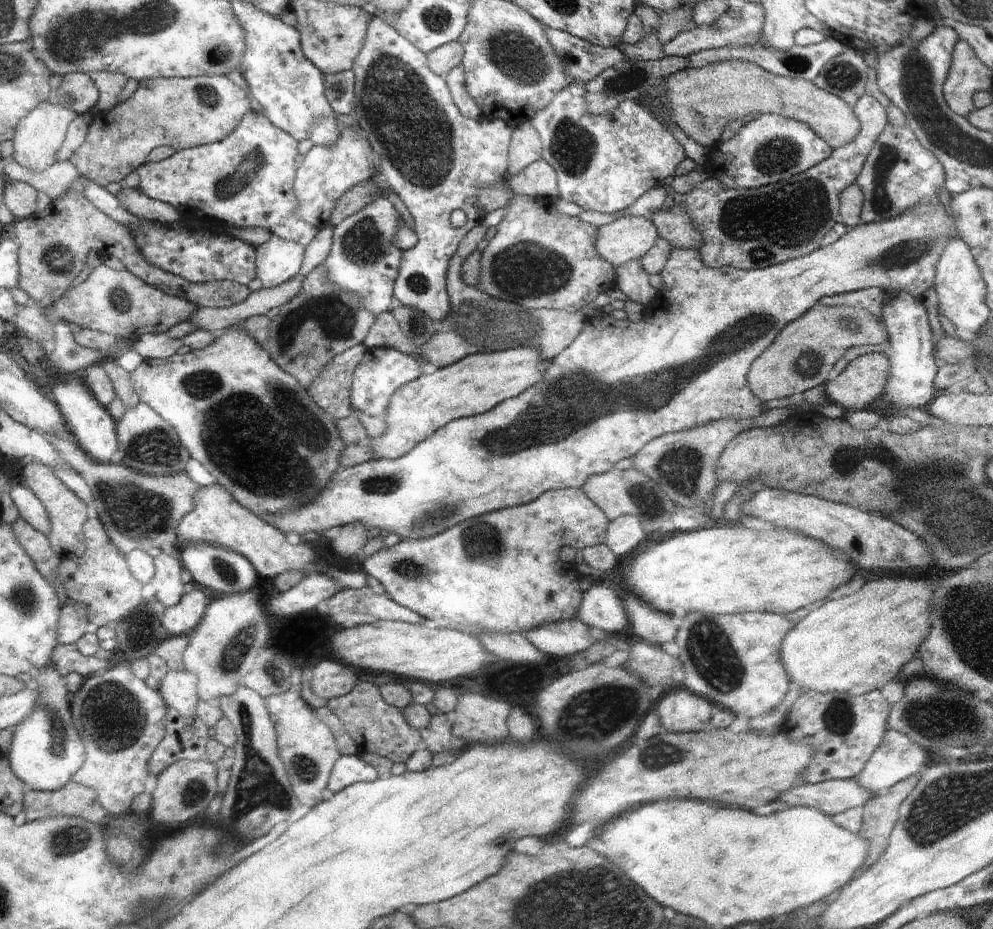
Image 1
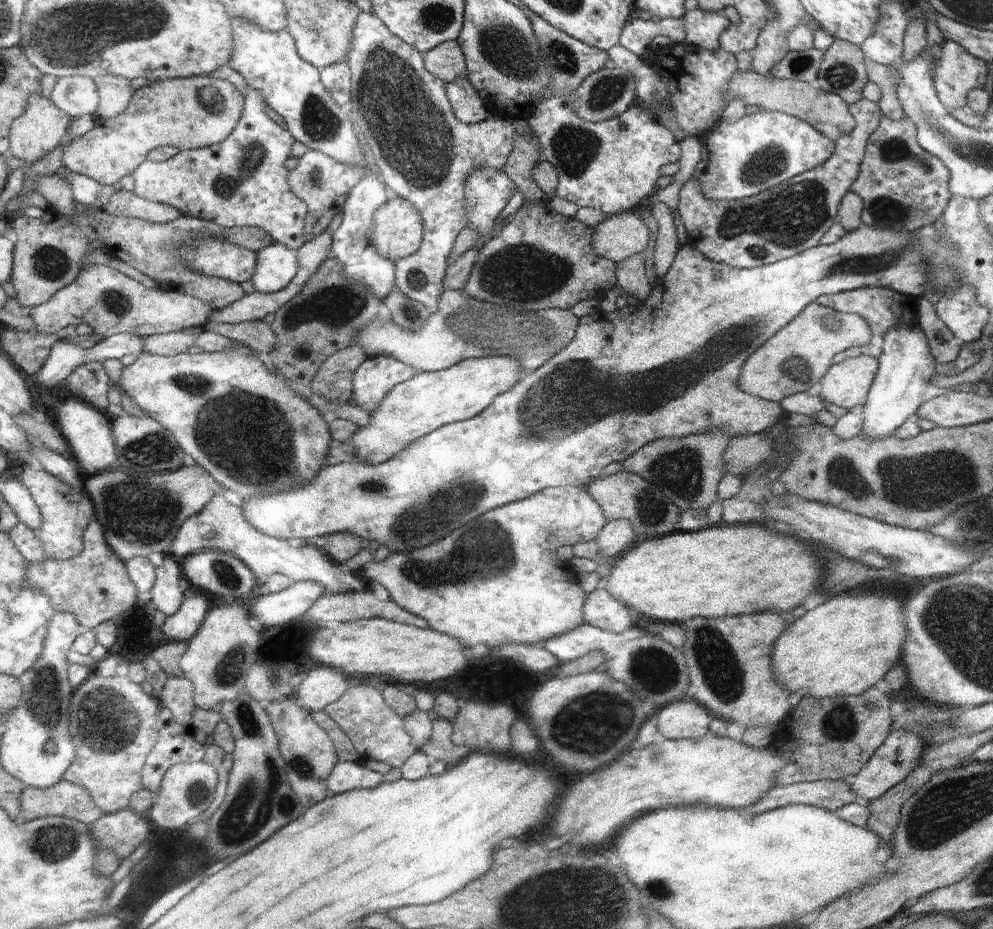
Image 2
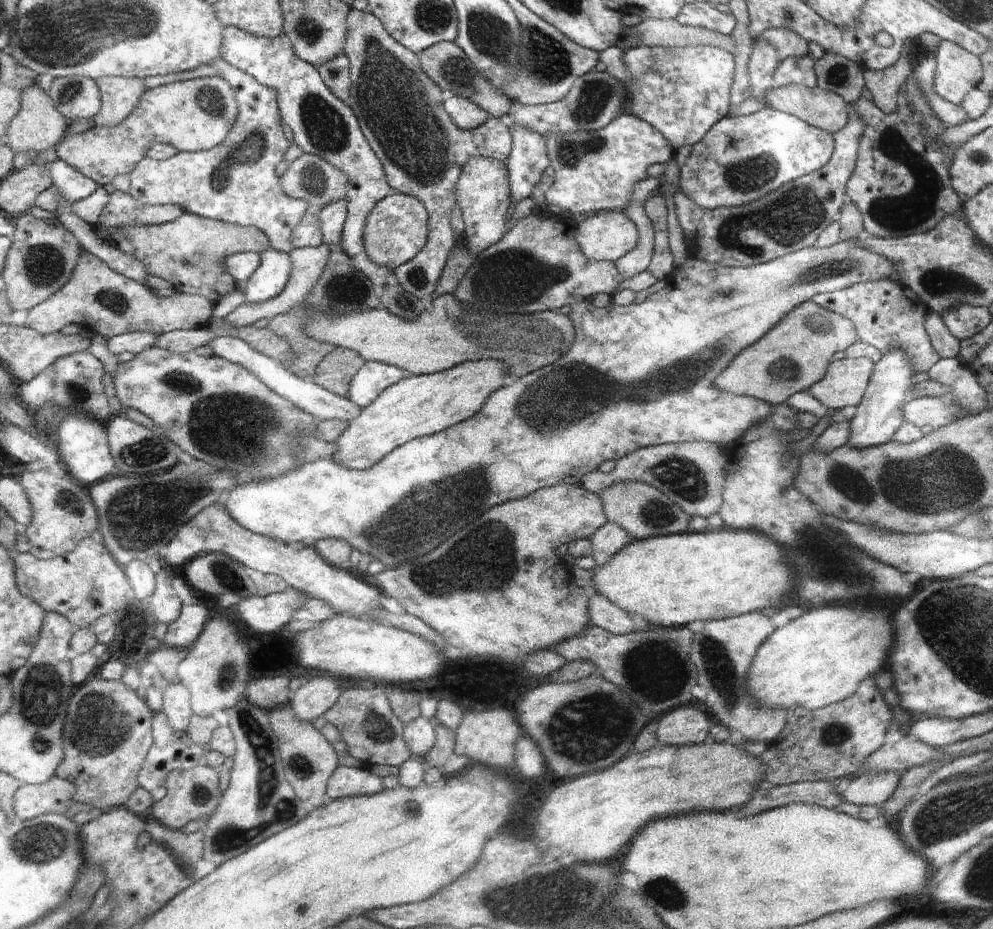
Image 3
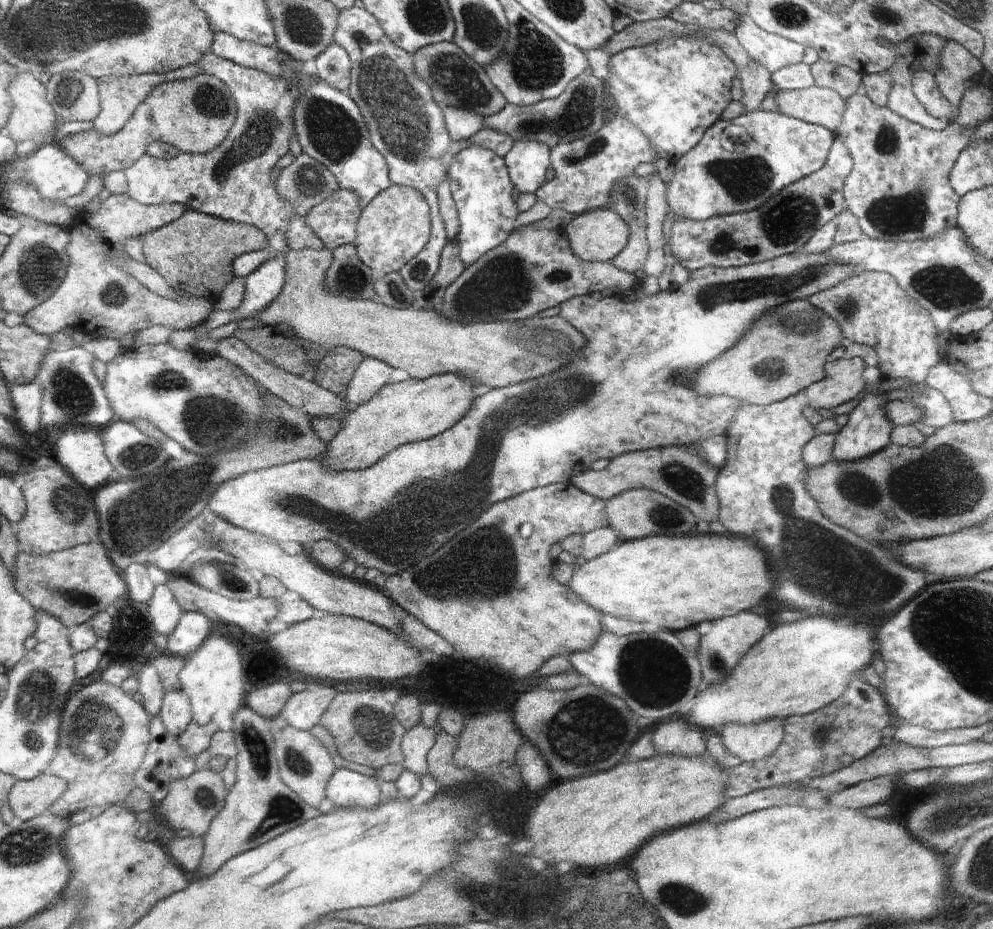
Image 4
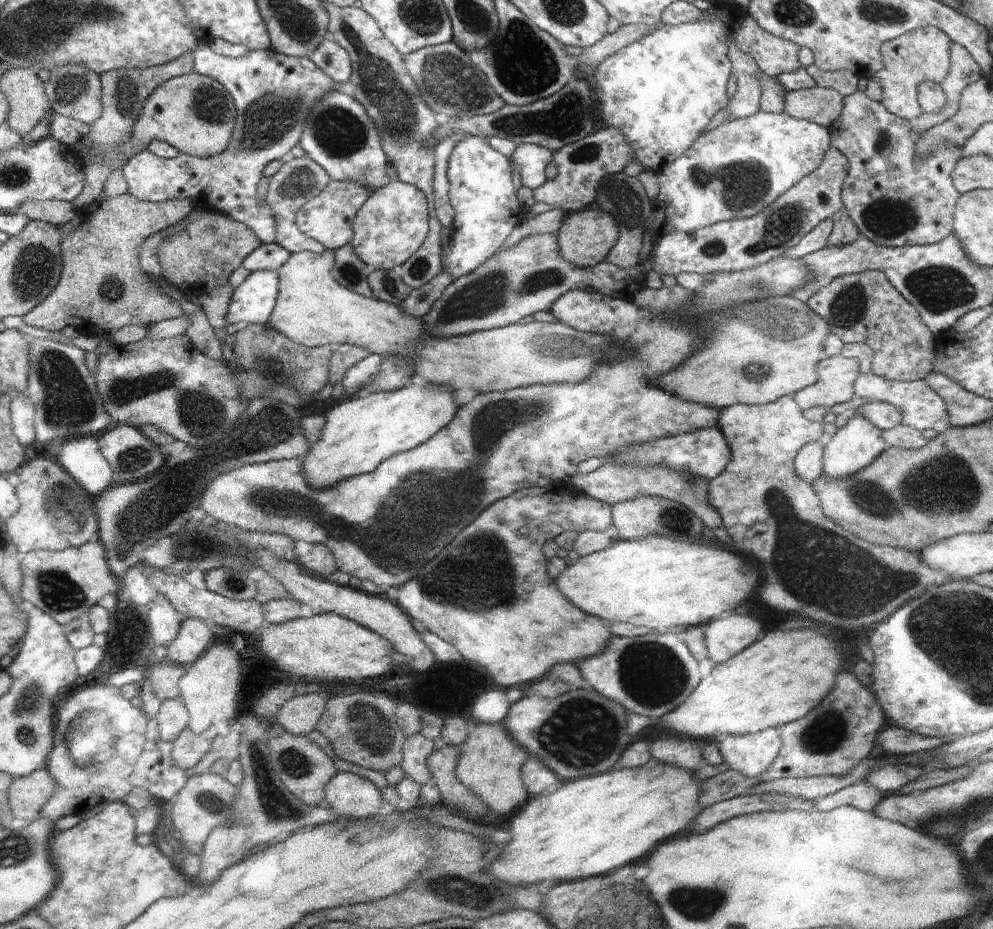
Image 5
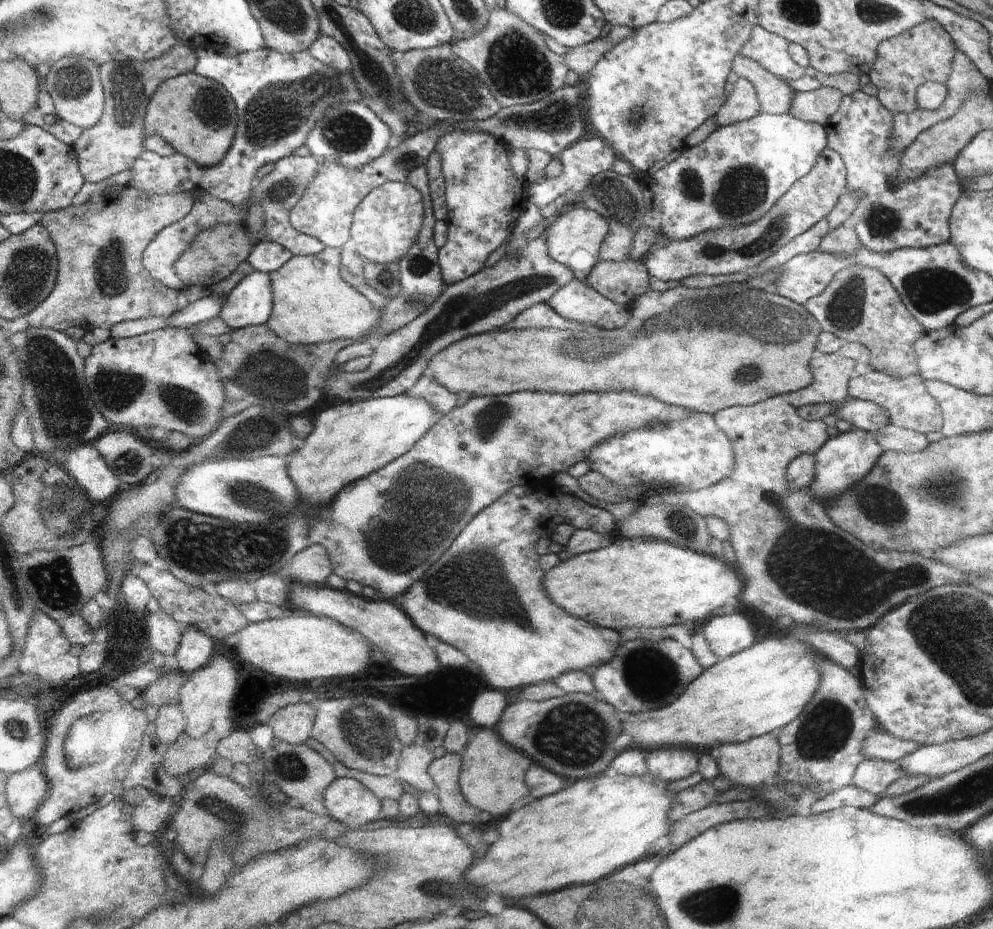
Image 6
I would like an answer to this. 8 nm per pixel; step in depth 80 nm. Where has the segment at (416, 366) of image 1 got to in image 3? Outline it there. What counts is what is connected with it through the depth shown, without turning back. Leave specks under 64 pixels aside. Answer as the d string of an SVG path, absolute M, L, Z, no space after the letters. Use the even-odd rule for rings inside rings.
M365 361L350 381L348 398L361 409L374 402L386 388L409 376L404 369L380 361Z

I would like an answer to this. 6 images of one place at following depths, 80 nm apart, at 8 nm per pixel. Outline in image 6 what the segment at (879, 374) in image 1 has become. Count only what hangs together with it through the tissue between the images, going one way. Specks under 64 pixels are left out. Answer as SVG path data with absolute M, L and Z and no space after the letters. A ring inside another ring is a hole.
M837 353L816 354L809 362L813 381L804 390L792 391L790 402L798 408L806 404L840 404L849 397L849 380L855 362Z

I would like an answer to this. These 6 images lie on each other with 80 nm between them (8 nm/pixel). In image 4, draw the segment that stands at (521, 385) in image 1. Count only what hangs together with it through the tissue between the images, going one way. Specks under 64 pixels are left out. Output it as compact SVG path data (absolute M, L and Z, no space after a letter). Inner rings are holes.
M445 372L425 379L409 377L381 388L368 402L354 407L342 419L341 429L326 445L326 456L320 461L334 471L361 470L374 466L383 456L402 444L432 438L454 426L473 406L475 382L457 372Z

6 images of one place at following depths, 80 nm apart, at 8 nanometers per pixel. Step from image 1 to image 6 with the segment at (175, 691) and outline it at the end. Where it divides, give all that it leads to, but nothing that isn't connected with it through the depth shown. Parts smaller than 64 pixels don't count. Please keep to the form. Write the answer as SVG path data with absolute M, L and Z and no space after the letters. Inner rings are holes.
M179 704L159 708L154 724L155 733L162 744L174 745L185 732L187 720Z

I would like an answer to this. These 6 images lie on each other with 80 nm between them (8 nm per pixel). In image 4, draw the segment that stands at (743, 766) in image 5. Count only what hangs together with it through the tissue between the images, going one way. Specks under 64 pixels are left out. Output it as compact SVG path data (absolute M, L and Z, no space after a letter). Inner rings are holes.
M764 720L756 724L724 724L722 740L726 750L748 764L763 759L782 742L782 720Z

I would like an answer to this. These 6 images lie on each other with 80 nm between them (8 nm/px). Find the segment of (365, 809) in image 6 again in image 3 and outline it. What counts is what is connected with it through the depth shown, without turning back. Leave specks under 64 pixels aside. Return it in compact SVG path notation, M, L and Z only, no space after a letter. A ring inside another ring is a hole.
M338 765L329 778L330 798L339 799L373 795L382 790L382 778L370 773L368 767Z

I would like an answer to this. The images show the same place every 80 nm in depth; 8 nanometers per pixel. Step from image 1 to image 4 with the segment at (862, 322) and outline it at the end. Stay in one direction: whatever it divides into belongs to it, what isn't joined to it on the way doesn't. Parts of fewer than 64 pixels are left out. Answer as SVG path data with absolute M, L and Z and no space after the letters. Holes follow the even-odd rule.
M807 299L790 301L770 314L774 316L758 320L758 324L749 332L750 336L747 335L737 346L699 371L695 386L697 395L728 395L754 405L775 404L794 395L801 396L806 387L825 378L826 356L838 345L845 344L839 324L810 304Z

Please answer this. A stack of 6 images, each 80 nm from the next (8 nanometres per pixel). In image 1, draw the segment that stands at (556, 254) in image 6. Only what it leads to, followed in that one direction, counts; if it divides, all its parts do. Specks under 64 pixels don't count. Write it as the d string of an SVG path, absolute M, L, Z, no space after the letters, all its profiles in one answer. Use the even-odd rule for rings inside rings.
M647 216L620 217L598 229L595 242L598 254L614 269L642 258L659 237L657 228Z

